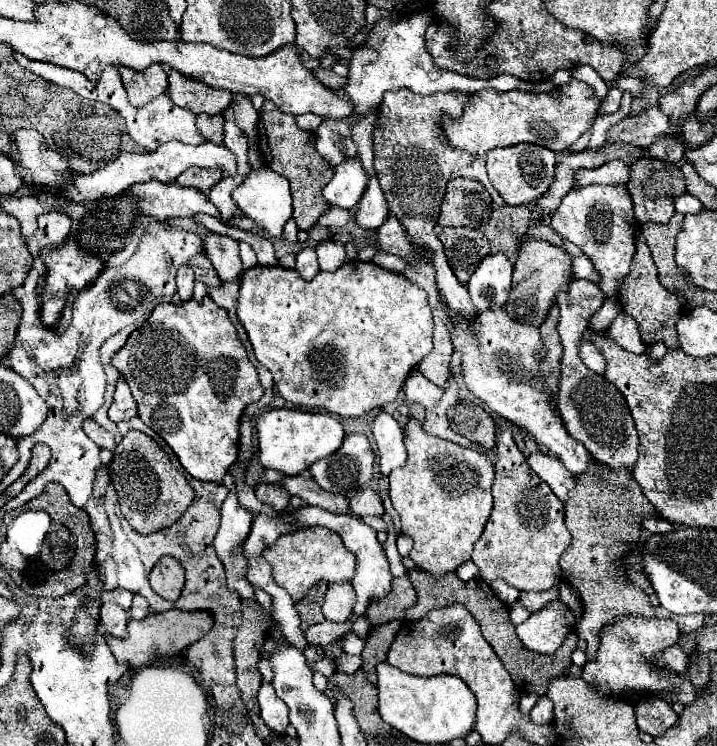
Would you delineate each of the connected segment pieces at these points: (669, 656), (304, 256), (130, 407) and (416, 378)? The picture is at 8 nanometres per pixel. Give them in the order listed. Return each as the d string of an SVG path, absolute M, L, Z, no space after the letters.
M678 645L666 647L666 651L662 651L662 663L666 663L666 667L670 667L676 675L682 675L688 667L688 655Z
M304 249L296 255L296 271L300 273L300 277L304 281L310 281L318 271L320 271L320 265L318 265L318 257L316 257L316 251L314 249Z
M120 377L118 383L116 383L116 393L114 393L114 403L110 405L108 409L108 417L114 421L114 423L120 423L120 421L130 421L134 419L138 413L138 403L134 403L134 397L128 389L128 383Z
M414 369L412 375L410 375L410 377L406 379L406 383L404 383L404 393L406 393L406 397L408 397L410 401L420 403L424 409L432 409L432 407L440 401L444 389L436 387L434 383L430 383L426 377L422 377L422 375Z

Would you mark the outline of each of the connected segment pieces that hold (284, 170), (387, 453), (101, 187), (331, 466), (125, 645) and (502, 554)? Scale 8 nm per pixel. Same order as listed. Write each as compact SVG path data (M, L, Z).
M264 101L260 109L260 121L258 121L258 147L262 151L264 163L270 165L270 169L278 171L290 181L292 201L294 201L294 219L300 229L310 231L320 215L324 215L330 205L326 199L322 199L322 187L332 179L332 167L326 163L314 147L314 133L304 131L298 127L296 117L282 113L274 103Z
M378 413L372 425L372 433L380 451L380 471L382 475L390 475L394 469L406 463L404 449L404 433L396 419L388 413Z
M170 141L170 143L164 143L162 147L158 147L156 151L150 151L150 153L142 153L142 155L124 153L116 161L106 165L104 169L98 169L98 171L94 171L90 175L72 175L72 183L66 185L62 191L74 203L96 201L100 197L118 195L124 189L128 189L130 185L134 185L134 183L148 183L148 181L170 183L182 171L186 171L188 167L218 167L218 169L222 169L224 175L234 175L236 173L234 155L224 145L214 145L210 141L206 141L202 145L184 145L180 141Z
M352 433L344 439L342 447L326 457L326 459L320 459L318 463L314 463L310 467L312 471L312 477L314 481L324 489L324 491L330 491L330 493L342 493L342 495L350 495L350 493L356 493L364 487L368 487L368 483L374 479L374 451L370 447L370 441L366 439L364 433Z
M170 609L162 613L150 613L142 621L128 621L128 635L122 639L116 637L106 637L110 651L120 663L128 663L132 667L142 667L150 665L156 661L156 657L162 655L178 655L186 647L190 647L194 641L202 639L210 629L212 629L212 615L208 611L180 611L180 609Z
M508 427L500 429L496 449L496 481L492 485L494 507L482 537L474 545L472 561L478 565L484 581L502 577L520 591L548 591L560 583L558 559L570 545L570 533L564 525L564 505L528 467Z

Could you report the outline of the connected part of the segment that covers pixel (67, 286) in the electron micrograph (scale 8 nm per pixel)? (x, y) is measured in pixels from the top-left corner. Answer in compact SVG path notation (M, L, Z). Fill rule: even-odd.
M70 239L62 241L58 247L42 249L40 251L40 259L46 265L46 275L44 275L46 283L44 283L42 293L40 293L40 319L42 319L42 309L48 307L48 299L64 299L66 301L66 293L84 289L104 269L104 261L102 259L94 259L94 255L86 255L86 251L82 251L78 247L78 243L70 243Z

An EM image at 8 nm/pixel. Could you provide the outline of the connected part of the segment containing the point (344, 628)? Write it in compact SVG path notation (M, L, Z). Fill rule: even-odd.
M322 621L322 623L316 623L316 625L308 627L308 629L304 631L304 635L306 635L308 645L326 647L326 645L330 645L334 639L344 637L350 629L352 629L352 623L350 623L350 621L346 621L346 623L330 623L330 621Z

